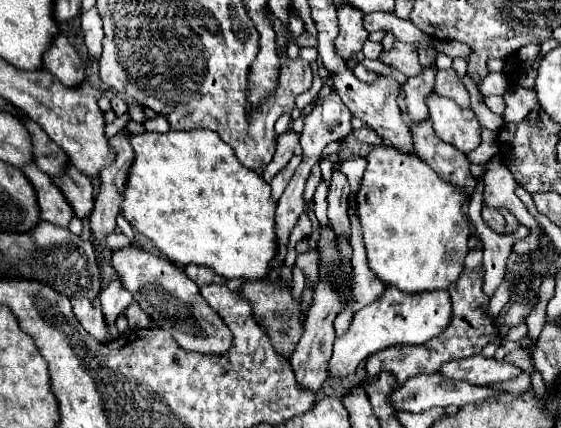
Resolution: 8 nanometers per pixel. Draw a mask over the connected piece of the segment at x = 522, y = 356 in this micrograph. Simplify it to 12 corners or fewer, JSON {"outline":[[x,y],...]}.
{"outline":[[523,348],[509,352],[505,360],[521,366],[523,372],[537,370],[531,364],[529,350]]}

